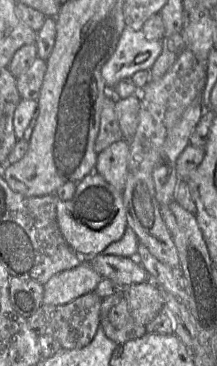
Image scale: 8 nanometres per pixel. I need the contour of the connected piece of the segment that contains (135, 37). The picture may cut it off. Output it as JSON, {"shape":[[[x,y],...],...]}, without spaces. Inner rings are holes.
{"shape":[[[126,25],[113,54],[101,70],[109,93],[119,81],[131,78],[138,71],[149,70],[161,52],[161,40],[150,40],[142,30],[134,30]],[[142,53],[148,53],[148,57],[135,63],[136,56]]]}

